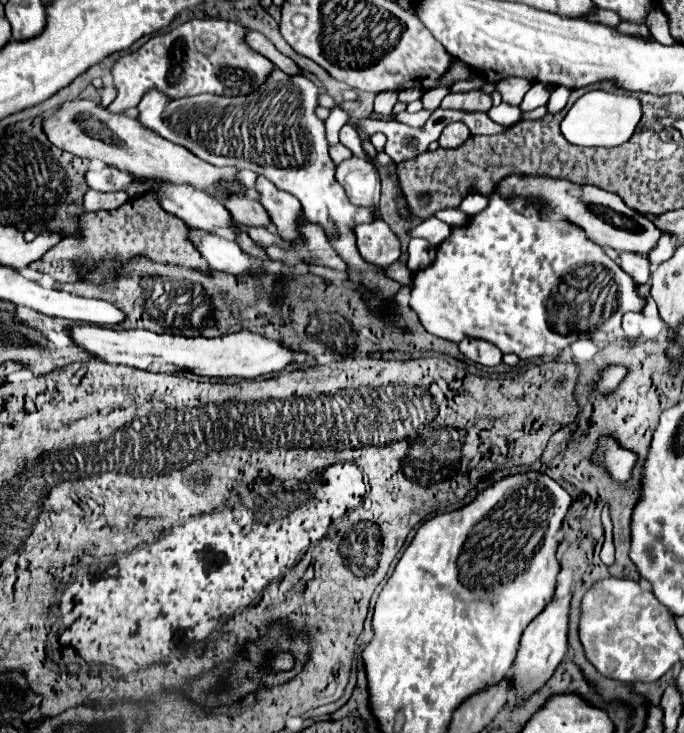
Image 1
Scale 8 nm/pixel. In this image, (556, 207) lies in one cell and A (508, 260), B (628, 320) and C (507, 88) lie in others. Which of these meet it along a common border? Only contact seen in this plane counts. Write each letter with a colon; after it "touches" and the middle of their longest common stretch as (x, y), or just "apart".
A: touches (564, 218)
B: apart
C: apart

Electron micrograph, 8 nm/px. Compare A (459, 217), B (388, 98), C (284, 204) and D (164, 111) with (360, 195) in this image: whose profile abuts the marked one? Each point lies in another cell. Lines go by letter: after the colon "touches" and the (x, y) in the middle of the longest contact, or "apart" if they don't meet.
A: apart
B: apart
C: apart
D: touches (347, 196)

